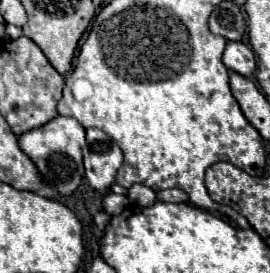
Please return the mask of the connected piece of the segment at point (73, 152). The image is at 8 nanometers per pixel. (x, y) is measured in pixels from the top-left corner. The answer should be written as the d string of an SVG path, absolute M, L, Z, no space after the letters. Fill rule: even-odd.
M58 115L52 121L48 121L42 127L36 127L32 131L26 131L18 137L20 149L36 163L40 169L44 181L52 185L58 193L70 195L76 191L84 177L84 165L82 165L82 147L86 143L84 139L84 127L74 117Z

